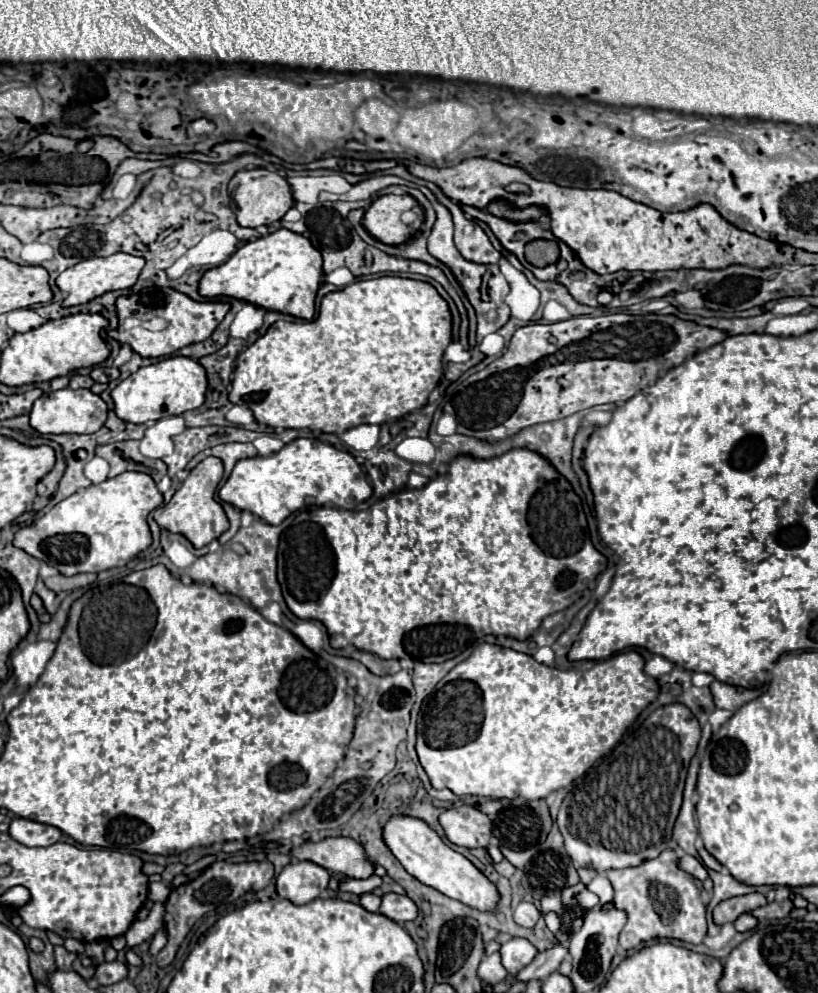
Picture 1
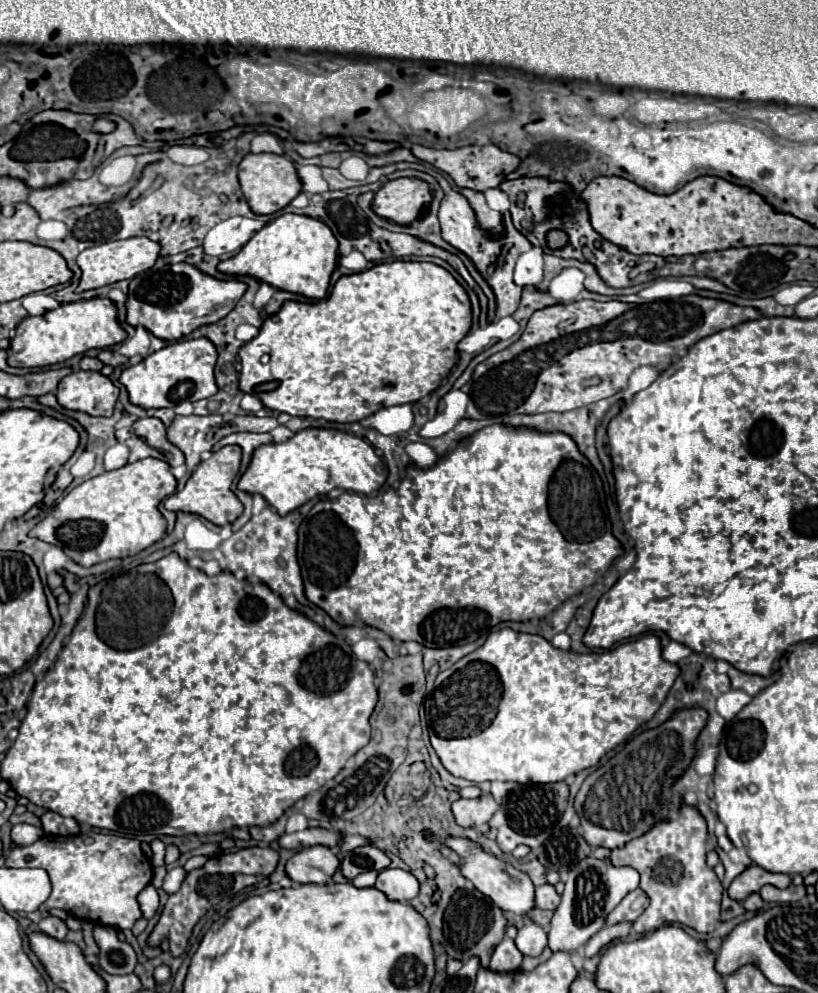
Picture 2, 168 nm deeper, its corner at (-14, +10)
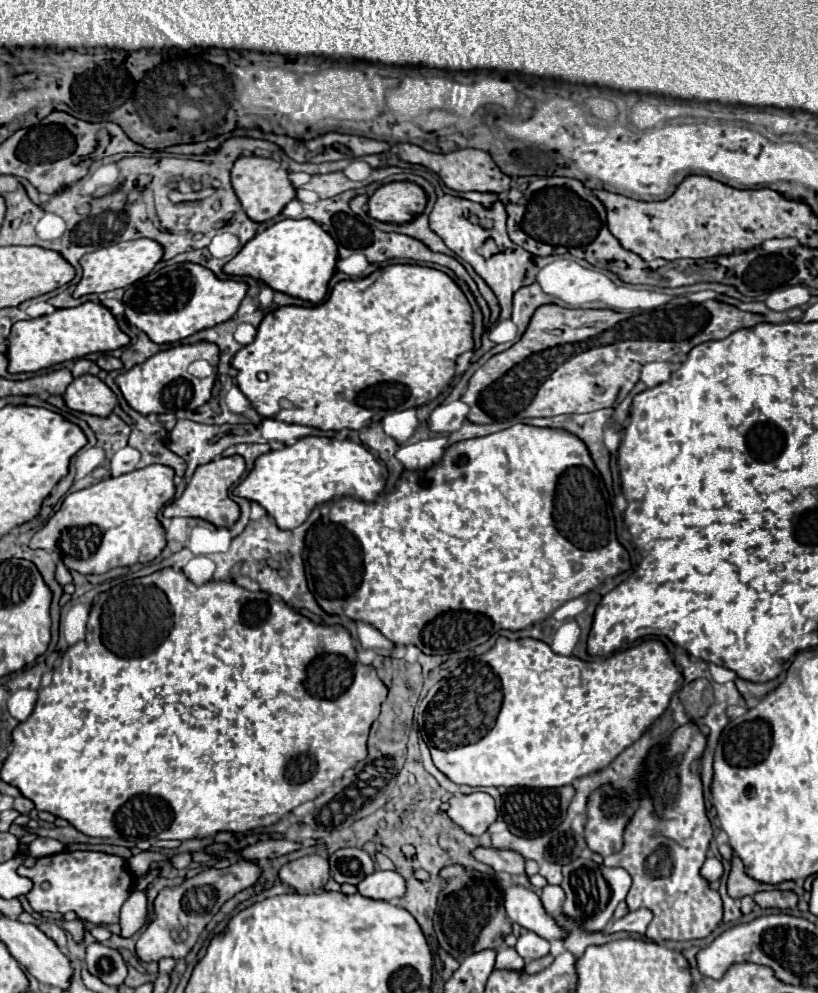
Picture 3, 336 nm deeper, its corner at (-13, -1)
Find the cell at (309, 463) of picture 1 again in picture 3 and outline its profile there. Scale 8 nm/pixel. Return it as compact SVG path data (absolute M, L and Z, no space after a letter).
M307 436L299 438L295 444L285 446L281 450L271 450L255 460L255 468L247 474L247 478L233 490L235 496L247 498L251 502L261 504L269 516L275 520L275 524L283 530L293 530L301 526L311 510L323 502L333 500L335 496L353 496L359 500L375 500L379 492L383 490L387 480L387 468L383 462L379 462L363 444L357 444L353 440L335 440L325 436Z

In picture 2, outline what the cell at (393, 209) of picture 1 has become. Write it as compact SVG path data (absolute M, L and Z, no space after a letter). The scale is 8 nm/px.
M394 179L382 185L376 193L372 209L376 215L394 221L398 225L410 225L424 213L424 203L430 203L432 195L428 183L422 179Z

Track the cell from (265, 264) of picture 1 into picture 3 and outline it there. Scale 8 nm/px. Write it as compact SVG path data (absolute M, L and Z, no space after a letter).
M287 218L275 222L273 226L265 228L255 238L251 238L247 244L243 244L239 254L223 266L223 272L263 280L277 292L285 292L289 296L317 304L327 294L327 286L335 272L337 258L339 256L335 240L319 224L315 224L315 220Z

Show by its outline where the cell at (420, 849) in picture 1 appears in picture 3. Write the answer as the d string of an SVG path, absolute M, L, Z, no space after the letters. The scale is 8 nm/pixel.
M513 886L505 890L505 910L511 922L539 934L550 943L549 953L554 959L567 951L563 940L567 932L555 922L553 916L549 916L541 904L541 898L523 886Z

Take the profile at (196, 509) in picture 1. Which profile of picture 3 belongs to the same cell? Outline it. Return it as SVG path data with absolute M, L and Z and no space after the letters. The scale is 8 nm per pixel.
M219 456L203 466L199 466L191 478L191 482L187 484L185 492L181 494L181 498L175 498L173 502L169 502L163 508L163 516L165 518L175 518L175 516L193 516L193 518L203 518L215 526L223 526L223 528L231 528L237 518L239 518L239 506L229 498L229 488L241 478L241 474L245 472L245 460L241 456Z

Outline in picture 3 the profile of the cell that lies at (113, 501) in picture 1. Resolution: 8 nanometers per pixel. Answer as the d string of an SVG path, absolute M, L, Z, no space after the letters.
M151 464L141 470L127 472L117 478L105 478L89 488L73 492L65 496L59 510L49 518L49 522L31 538L31 548L43 548L47 552L57 552L69 570L77 570L81 574L103 574L111 568L131 566L131 564L145 564L151 562L161 554L165 548L165 530L157 520L157 512L173 498L175 484L173 484L173 468L163 464Z

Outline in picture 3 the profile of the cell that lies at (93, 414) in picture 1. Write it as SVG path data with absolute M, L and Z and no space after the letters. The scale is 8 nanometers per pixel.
M79 376L75 378L67 392L65 392L65 404L71 410L79 410L93 416L109 416L117 404L117 396L111 392L111 388L101 382L97 376Z

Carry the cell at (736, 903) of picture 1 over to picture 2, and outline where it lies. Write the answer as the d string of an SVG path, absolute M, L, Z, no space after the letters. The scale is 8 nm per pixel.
M748 867L742 875L738 875L732 881L728 895L730 895L730 899L742 903L748 895L758 893L764 885L774 885L778 889L786 889L790 885L790 877L780 875L780 873L770 873L762 867Z

